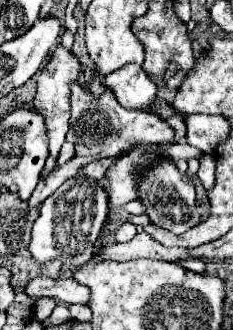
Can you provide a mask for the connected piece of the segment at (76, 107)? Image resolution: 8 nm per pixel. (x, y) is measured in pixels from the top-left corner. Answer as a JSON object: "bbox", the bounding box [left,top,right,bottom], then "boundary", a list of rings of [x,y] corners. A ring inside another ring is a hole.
{"bbox":[29,82,175,208],"boundary":[[[75,82],[75,86],[71,88],[71,118],[69,118],[69,132],[67,132],[67,140],[75,146],[75,156],[63,164],[57,166],[55,170],[51,170],[51,174],[41,176],[33,196],[29,198],[29,206],[37,208],[41,206],[41,202],[55,192],[55,188],[59,188],[65,180],[69,180],[71,176],[77,176],[81,172],[83,166],[87,166],[93,160],[99,158],[121,158],[125,154],[129,154],[137,144],[159,144],[159,142],[171,142],[171,134],[175,134],[169,126],[165,126],[165,122],[149,112],[139,112],[139,110],[129,110],[119,106],[119,102],[115,100],[113,94],[105,92],[101,96],[95,96],[91,92],[85,92],[79,82]]]}

